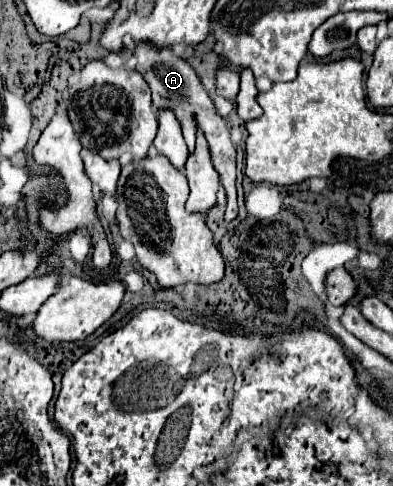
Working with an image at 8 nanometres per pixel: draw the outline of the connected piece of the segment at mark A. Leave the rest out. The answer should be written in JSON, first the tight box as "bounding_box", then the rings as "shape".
{"bounding_box":[134,45,238,221],"shape":[[[136,45],[134,49],[136,57],[138,57],[138,65],[136,69],[140,71],[140,75],[146,79],[146,83],[152,89],[152,105],[154,111],[158,115],[158,109],[174,109],[174,115],[178,117],[178,123],[182,125],[182,135],[184,141],[188,143],[190,153],[194,153],[194,145],[196,145],[196,131],[202,129],[206,141],[208,141],[208,149],[210,149],[210,159],[214,161],[214,169],[220,175],[220,183],[226,191],[226,221],[232,221],[234,217],[238,217],[238,205],[236,205],[236,147],[232,143],[232,125],[230,121],[226,121],[222,115],[216,113],[216,105],[210,99],[210,95],[206,93],[204,85],[200,83],[200,77],[196,73],[196,69],[186,63],[184,59],[176,57],[172,53],[172,49],[154,49],[152,45]]]}

